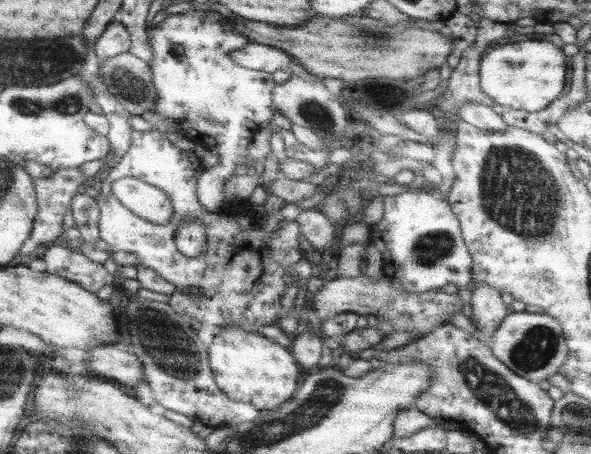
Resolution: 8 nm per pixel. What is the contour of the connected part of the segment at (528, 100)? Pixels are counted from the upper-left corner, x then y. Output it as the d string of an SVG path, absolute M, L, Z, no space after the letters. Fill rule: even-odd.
M527 40L504 46L492 45L479 62L479 88L493 100L496 109L507 107L537 112L562 94L567 70L564 57L562 51L549 42Z

